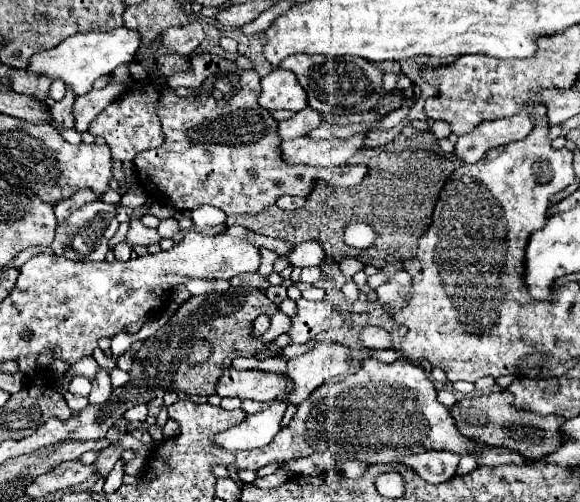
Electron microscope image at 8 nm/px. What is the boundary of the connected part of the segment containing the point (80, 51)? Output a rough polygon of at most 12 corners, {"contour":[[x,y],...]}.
{"contour":[[127,26],[81,32],[39,52],[29,72],[61,78],[77,96],[131,64],[141,46]]}

